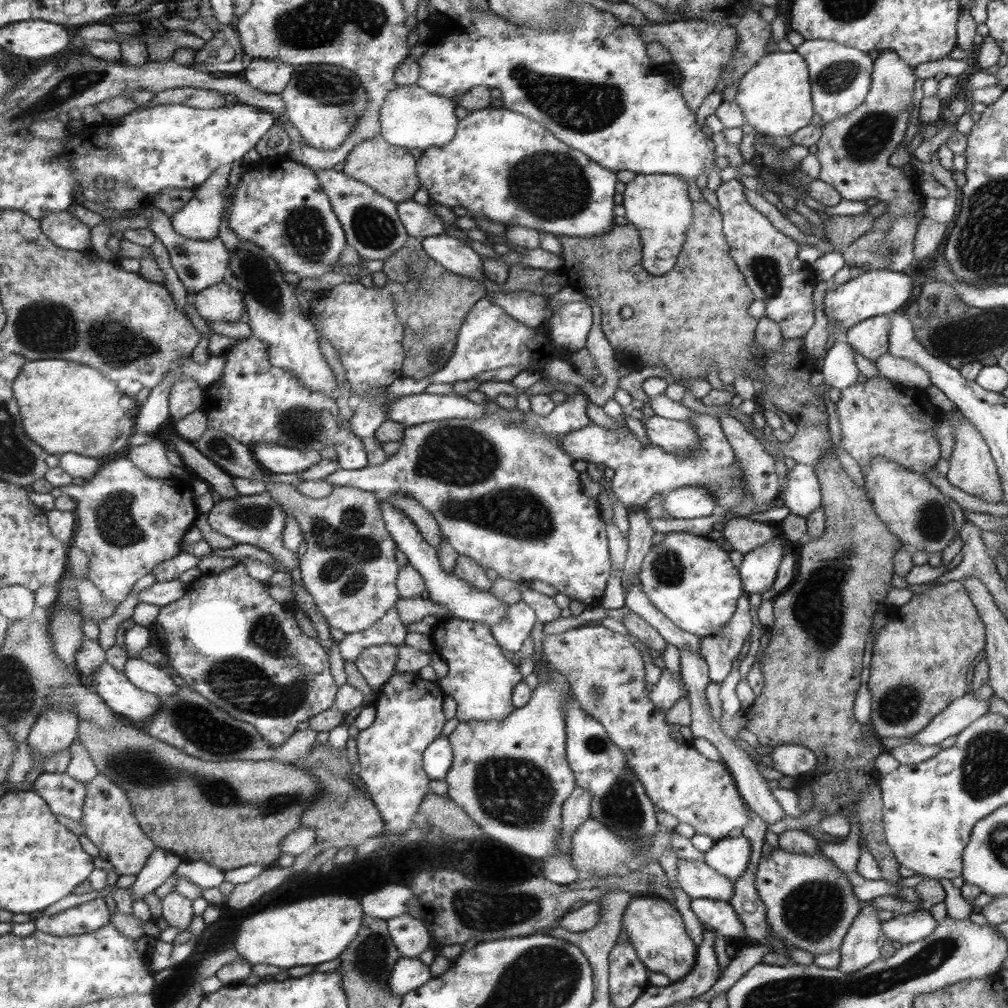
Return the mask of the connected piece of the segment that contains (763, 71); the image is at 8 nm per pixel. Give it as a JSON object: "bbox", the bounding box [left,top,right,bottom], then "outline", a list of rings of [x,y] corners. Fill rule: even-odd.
{"bbox":[734,50,814,137],"outline":[[[773,50],[753,65],[741,78],[734,101],[741,109],[745,122],[757,136],[789,137],[795,130],[808,126],[814,113],[810,99],[808,68],[802,55],[794,50]]]}

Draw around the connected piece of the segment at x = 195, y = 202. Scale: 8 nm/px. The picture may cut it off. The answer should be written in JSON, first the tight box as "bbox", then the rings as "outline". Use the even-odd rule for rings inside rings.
{"bbox":[170,165,231,240],"outline":[[[229,165],[216,169],[202,185],[193,190],[192,201],[170,216],[172,229],[179,236],[193,240],[219,238],[219,230],[223,230],[223,189],[228,185],[230,170],[231,166]]]}

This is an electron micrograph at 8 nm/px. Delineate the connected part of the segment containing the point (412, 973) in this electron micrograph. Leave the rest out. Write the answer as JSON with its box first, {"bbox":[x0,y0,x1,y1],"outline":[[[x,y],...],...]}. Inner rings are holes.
{"bbox":[386,956,430,998],"outline":[[[399,956],[395,961],[389,981],[386,982],[386,990],[389,990],[393,998],[401,997],[423,986],[430,978],[428,966],[421,963],[417,957]]]}

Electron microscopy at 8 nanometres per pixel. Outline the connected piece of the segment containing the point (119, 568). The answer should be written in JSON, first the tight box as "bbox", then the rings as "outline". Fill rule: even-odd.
{"bbox":[60,457,197,624],"outline":[[[119,457],[107,463],[93,478],[85,480],[84,485],[70,484],[60,490],[78,502],[75,510],[78,526],[72,544],[89,555],[87,579],[106,596],[106,602],[101,606],[82,606],[82,616],[84,620],[95,620],[100,624],[115,614],[118,603],[130,594],[131,587],[138,578],[149,574],[158,562],[166,561],[177,554],[185,530],[189,530],[191,522],[195,522],[197,518],[195,496],[189,487],[189,479],[151,478],[150,475],[143,474],[127,457]]]}

